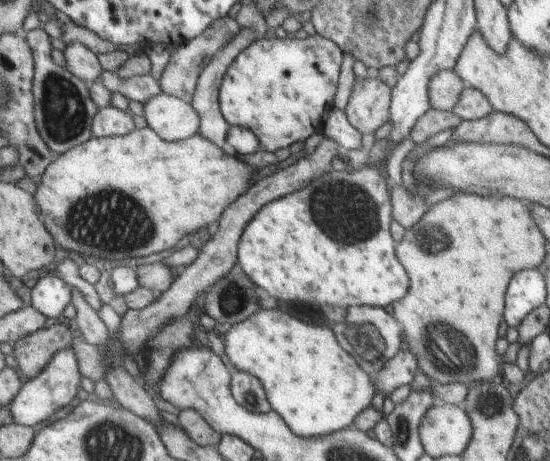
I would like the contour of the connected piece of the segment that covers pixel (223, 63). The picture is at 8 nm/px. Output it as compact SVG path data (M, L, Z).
M242 26L240 28L240 34L236 34L230 42L226 42L226 44L212 56L209 64L203 66L202 72L199 73L198 85L196 86L196 92L194 92L194 102L191 104L198 113L198 116L200 116L200 128L198 133L200 136L208 138L208 140L211 140L224 150L226 150L224 144L226 144L226 134L228 134L230 125L224 120L224 116L222 116L222 112L220 112L220 108L218 108L218 88L226 69L234 62L234 58L243 50L246 50L254 41L254 31Z

